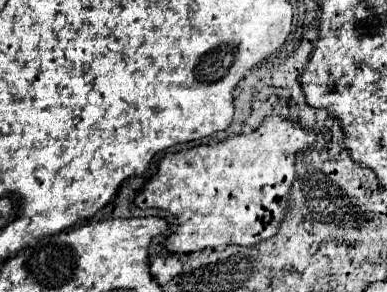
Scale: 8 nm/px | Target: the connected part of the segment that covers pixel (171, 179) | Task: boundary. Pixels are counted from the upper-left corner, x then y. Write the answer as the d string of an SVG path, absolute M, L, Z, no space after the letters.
M267 117L259 129L251 135L235 135L217 145L199 145L187 151L165 155L151 181L135 197L135 205L141 209L157 207L173 213L179 219L175 231L165 239L165 249L169 253L193 253L205 247L219 245L257 245L273 237L285 217L289 203L291 183L297 177L297 153L311 149L317 143L317 135L309 129L303 129L299 123L285 117Z

